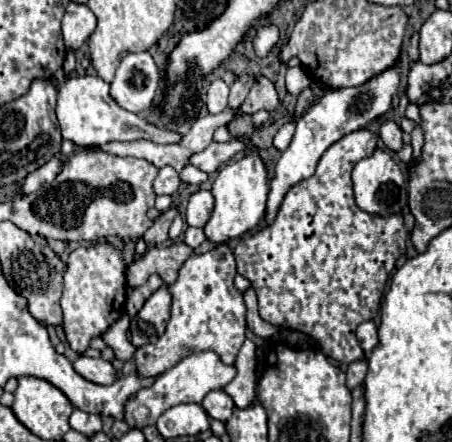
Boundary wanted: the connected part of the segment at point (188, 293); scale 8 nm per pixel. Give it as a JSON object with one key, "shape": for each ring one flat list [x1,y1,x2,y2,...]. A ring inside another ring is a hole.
{"shape":[[219,244,205,254,193,254,183,262,177,280,167,286,171,294,171,318,167,322,165,334,155,344,141,346,135,352,139,376,155,378,173,368,183,358,207,350,215,352,227,366,235,362,235,356,245,342,247,330,245,302,243,294,233,284,235,276,235,256,227,244]]}

